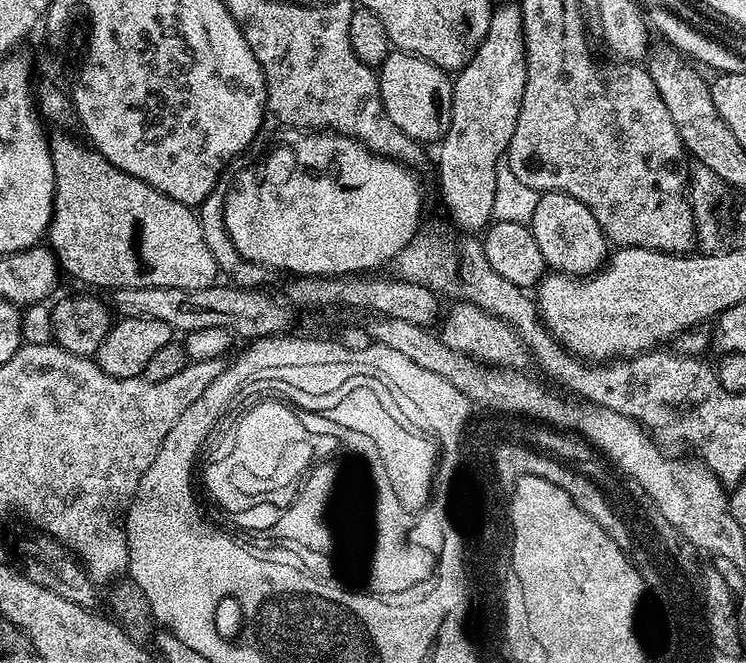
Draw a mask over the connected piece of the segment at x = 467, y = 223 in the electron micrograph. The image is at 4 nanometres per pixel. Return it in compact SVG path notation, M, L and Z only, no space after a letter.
M500 3L493 7L492 17L490 18L490 26L486 30L486 38L482 38L482 42L478 46L478 50L474 50L474 54L470 58L470 62L466 62L466 66L455 73L452 80L452 109L450 110L450 126L446 130L444 139L439 141L440 148L440 196L444 199L444 208L448 211L448 216L461 229L464 234L476 234L481 230L487 229L492 220L492 210L494 208L494 182L496 181L496 167L502 163L502 157L507 153L510 138L514 138L514 126L518 126L518 110L522 110L522 94L526 90L526 42L524 41L524 27L522 26L522 10L519 3L512 4Z

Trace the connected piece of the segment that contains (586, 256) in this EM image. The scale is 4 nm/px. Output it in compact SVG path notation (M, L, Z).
M545 192L540 197L531 222L534 242L542 250L545 265L553 273L565 276L586 276L603 265L610 255L610 242L598 226L594 214L578 198L565 192Z

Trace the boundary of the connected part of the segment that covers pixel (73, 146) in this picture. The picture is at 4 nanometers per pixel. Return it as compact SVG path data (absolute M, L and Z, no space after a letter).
M63 130L55 133L48 141L48 153L52 159L52 220L48 223L48 233L46 235L47 247L52 249L56 256L56 262L65 273L68 272L76 280L81 280L84 284L93 284L96 288L125 288L126 286L166 286L167 288L210 288L217 283L218 273L214 254L210 254L210 249L206 247L206 238L202 238L202 226L199 215L193 209L188 208L182 202L174 202L166 194L154 190L142 178L134 178L122 170L118 170L95 148L87 143L79 144L75 135Z

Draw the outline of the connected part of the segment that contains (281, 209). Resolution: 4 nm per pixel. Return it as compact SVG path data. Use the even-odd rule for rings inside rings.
M288 130L283 133L284 144L280 144L261 164L244 168L236 181L224 192L224 225L230 234L230 242L250 262L265 264L277 273L288 272L292 276L351 276L368 274L380 270L384 263L395 261L402 249L421 231L420 224L420 180L409 165L389 160L387 156L375 156L367 146L351 136L342 136L331 130Z

